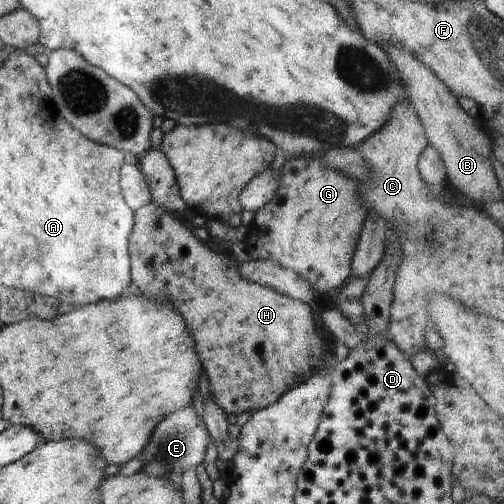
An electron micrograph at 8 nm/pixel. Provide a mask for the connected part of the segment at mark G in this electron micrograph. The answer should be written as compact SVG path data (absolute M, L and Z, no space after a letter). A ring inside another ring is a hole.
M319 156L287 157L274 197L258 211L248 226L243 240L249 261L269 261L293 271L309 288L318 293L328 293L351 279L351 261L365 222L366 208L359 196L358 184L343 173L322 167Z

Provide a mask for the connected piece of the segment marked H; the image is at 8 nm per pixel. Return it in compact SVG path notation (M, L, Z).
M152 202L133 214L134 227L129 241L130 280L142 294L171 303L181 315L206 371L212 400L227 416L253 413L271 406L298 384L306 372L314 372L322 366L324 341L316 332L317 316L308 303L241 278L234 257L210 241L199 240L184 218L176 218Z

